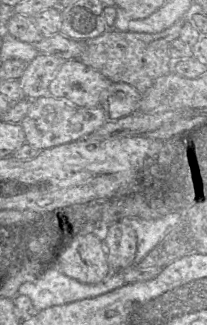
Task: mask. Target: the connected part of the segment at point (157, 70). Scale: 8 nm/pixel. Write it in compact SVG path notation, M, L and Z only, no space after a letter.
M181 18L159 33L121 32L108 29L102 35L87 40L85 49L78 59L98 70L111 83L127 83L142 95L159 77L171 72L168 46L179 37L185 21L186 18Z

